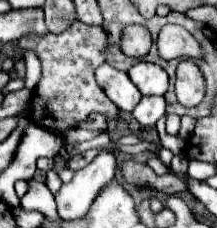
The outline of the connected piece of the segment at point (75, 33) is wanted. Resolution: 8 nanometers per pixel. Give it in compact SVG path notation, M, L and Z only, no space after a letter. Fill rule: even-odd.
M76 20L66 32L62 34L42 34L42 36L22 36L18 40L18 50L16 56L22 56L26 46L22 46L24 42L28 42L28 48L34 50L42 62L42 78L36 86L36 100L40 114L48 114L54 118L34 118L34 108L32 108L32 120L48 130L54 132L66 132L70 128L74 128L76 122L84 120L88 114L92 112L102 112L108 118L116 118L118 116L118 108L112 106L110 98L104 94L104 90L100 90L100 86L94 80L94 70L106 62L106 50L108 50L108 36L104 32L102 26L88 26L80 20ZM50 100L56 104L54 108L46 106L48 110L42 110L42 102L50 104Z

